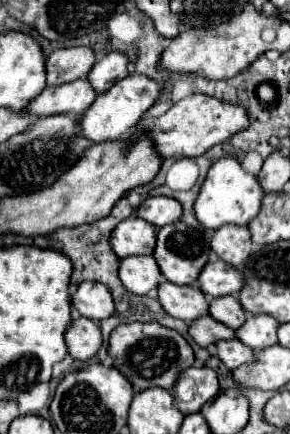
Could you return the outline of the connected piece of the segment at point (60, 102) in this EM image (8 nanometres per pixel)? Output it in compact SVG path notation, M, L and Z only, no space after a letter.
M81 77L73 83L65 83L59 87L47 85L31 103L29 109L37 117L47 117L47 115L59 115L59 113L69 113L69 115L83 115L87 107L91 107L95 99L95 91L91 91L91 83L87 83L87 77Z

